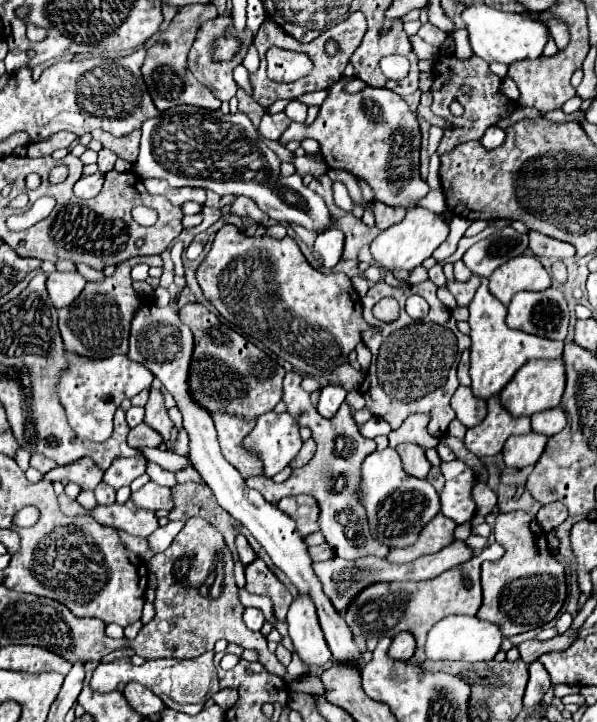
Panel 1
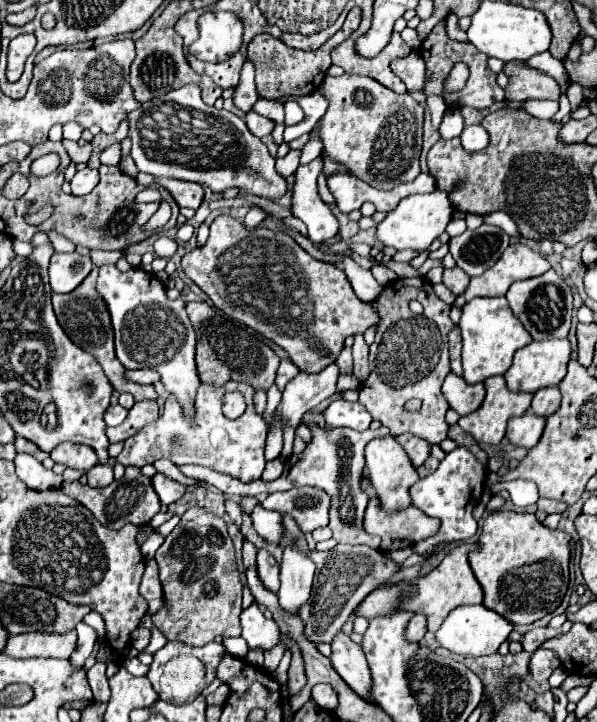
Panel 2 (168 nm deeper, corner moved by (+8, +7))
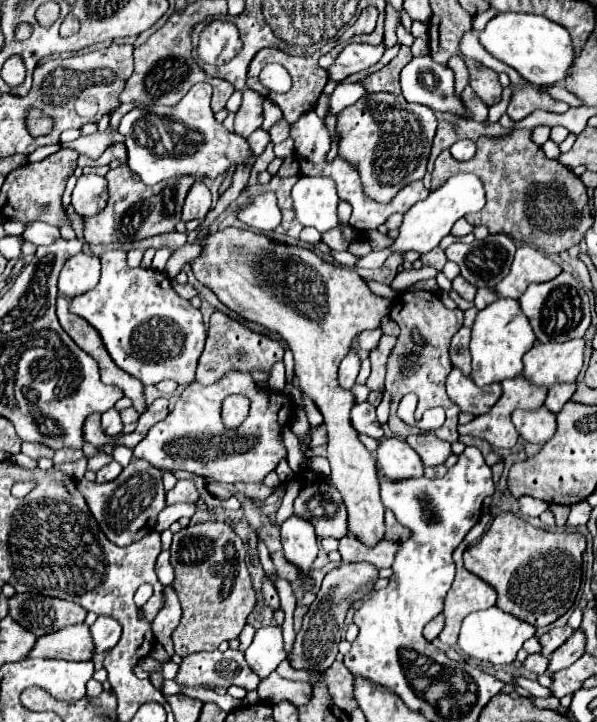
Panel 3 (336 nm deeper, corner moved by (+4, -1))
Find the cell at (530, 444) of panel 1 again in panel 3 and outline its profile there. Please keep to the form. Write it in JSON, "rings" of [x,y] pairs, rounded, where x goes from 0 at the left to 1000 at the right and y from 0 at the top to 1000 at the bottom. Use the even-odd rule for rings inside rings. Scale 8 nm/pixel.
{"rings":[[[905,564],[898,569],[861,569],[858,586],[881,614],[898,616],[911,616],[931,597],[931,575],[921,572],[915,564]]]}

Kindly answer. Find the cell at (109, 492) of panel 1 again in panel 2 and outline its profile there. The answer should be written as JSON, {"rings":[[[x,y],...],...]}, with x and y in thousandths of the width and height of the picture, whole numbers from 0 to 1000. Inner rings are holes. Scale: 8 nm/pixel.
{"rings":[[[181,639],[178,644],[161,644],[151,650],[151,655],[144,655],[147,661],[147,672],[151,675],[178,675],[191,666],[191,644],[188,639]]]}

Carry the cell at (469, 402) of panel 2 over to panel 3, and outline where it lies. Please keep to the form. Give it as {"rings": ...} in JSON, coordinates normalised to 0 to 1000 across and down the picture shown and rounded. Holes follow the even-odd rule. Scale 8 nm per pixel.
{"rings":[[[760,511],[747,525],[747,544],[774,572],[791,572],[797,578],[824,566],[824,561],[838,553],[841,539],[838,530],[797,536],[787,522],[777,522],[771,511]]]}

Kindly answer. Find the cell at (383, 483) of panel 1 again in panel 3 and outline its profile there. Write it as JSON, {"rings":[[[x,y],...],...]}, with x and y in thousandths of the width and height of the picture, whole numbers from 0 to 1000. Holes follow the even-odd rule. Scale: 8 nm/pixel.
{"rings":[[[650,605],[630,625],[630,639],[653,666],[707,661],[707,639],[700,627],[670,605]]]}

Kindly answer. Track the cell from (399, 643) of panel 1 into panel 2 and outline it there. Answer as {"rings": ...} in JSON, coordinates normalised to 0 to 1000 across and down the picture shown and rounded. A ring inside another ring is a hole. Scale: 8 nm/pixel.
{"rings":[[[700,849],[687,857],[683,871],[680,871],[680,882],[687,888],[704,888],[710,882],[710,877],[714,877],[714,855],[707,849]]]}

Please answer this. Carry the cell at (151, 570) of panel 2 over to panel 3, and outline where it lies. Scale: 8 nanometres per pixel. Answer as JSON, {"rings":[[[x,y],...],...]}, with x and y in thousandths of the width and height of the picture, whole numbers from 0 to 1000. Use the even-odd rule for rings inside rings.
{"rings":[[[278,810],[275,819],[271,819],[271,827],[275,827],[275,838],[268,843],[268,849],[261,852],[261,857],[255,860],[255,874],[258,874],[258,882],[265,885],[265,891],[278,899],[281,907],[291,907],[291,899],[288,899],[288,874],[295,871],[298,860],[302,860],[302,832],[298,832],[298,824],[295,819]]]}

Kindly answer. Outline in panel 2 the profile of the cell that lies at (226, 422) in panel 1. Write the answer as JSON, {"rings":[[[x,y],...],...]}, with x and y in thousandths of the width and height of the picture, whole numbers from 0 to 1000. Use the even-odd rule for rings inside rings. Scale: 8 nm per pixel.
{"rings":[[[379,528],[369,536],[338,530],[328,542],[328,550],[325,550],[325,580],[315,583],[315,580],[308,580],[305,561],[295,555],[295,550],[281,547],[281,553],[275,558],[275,572],[265,578],[265,583],[258,583],[255,589],[245,589],[241,594],[235,594],[235,600],[211,608],[208,622],[194,633],[194,639],[201,639],[204,644],[231,644],[231,647],[258,641],[271,633],[285,636],[295,644],[355,641],[348,647],[372,652],[372,655],[382,655],[409,669],[429,666],[429,663],[436,663],[442,644],[446,644],[446,636],[442,636],[446,586],[429,572],[422,550],[425,550],[425,539],[415,530]],[[389,539],[405,542],[412,561],[415,561],[412,572],[405,578],[399,578],[395,583],[379,580],[372,575],[372,566],[369,566],[372,547],[379,542],[389,542]]]}

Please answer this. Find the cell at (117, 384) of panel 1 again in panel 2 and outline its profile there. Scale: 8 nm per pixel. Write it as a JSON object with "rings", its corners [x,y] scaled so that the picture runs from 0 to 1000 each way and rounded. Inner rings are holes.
{"rings":[[[258,511],[211,514],[211,522],[214,522],[218,528],[228,528],[228,530],[248,530],[248,533],[258,533],[261,528],[268,528],[268,519],[265,519]]]}

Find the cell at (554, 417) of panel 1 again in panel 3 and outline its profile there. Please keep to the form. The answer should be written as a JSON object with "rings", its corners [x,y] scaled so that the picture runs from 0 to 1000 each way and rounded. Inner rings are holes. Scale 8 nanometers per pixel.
{"rings":[[[928,533],[925,539],[918,539],[911,564],[921,566],[925,572],[935,572],[945,564],[945,558],[961,547],[961,542],[965,542],[965,533]]]}

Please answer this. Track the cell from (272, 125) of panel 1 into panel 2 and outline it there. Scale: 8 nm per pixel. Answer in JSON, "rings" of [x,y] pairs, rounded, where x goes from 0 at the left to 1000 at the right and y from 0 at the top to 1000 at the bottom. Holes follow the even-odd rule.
{"rings":[[[425,154],[412,157],[409,168],[412,168],[412,173],[415,173],[419,184],[422,184],[422,187],[429,187],[429,190],[452,187],[452,184],[456,184],[456,179],[459,179],[459,168],[452,168],[452,165],[446,165],[446,162],[439,162],[439,159],[432,159],[432,157],[425,157]]]}

